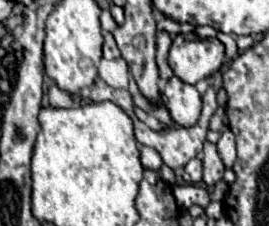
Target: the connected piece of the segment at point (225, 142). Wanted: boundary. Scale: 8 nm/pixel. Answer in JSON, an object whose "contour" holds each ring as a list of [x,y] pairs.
{"contour":[[[230,130],[222,132],[222,136],[220,136],[220,140],[218,140],[216,146],[218,146],[218,154],[220,154],[224,166],[230,168],[230,166],[234,164],[234,160],[236,160],[236,142],[234,142],[234,134],[232,134]]]}

